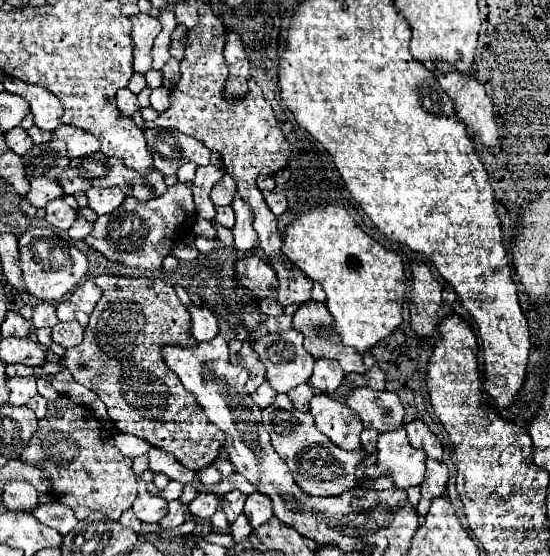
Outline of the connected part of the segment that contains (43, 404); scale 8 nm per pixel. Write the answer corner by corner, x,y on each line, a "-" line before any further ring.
35,395
35,397
27,403
27,407
37,415
37,419
43,419
45,413
47,413
47,401
43,401
43,397
39,397
39,395

